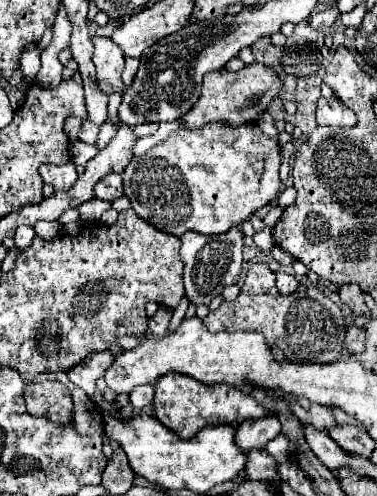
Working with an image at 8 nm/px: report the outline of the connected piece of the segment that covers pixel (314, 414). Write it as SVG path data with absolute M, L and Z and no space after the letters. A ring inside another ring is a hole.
M295 403L295 405L289 405L289 409L293 411L293 415L299 417L299 421L311 421L311 425L315 425L315 429L319 431L327 431L335 425L335 419L331 415L333 409L323 409L323 405L311 405L311 409L305 411Z

